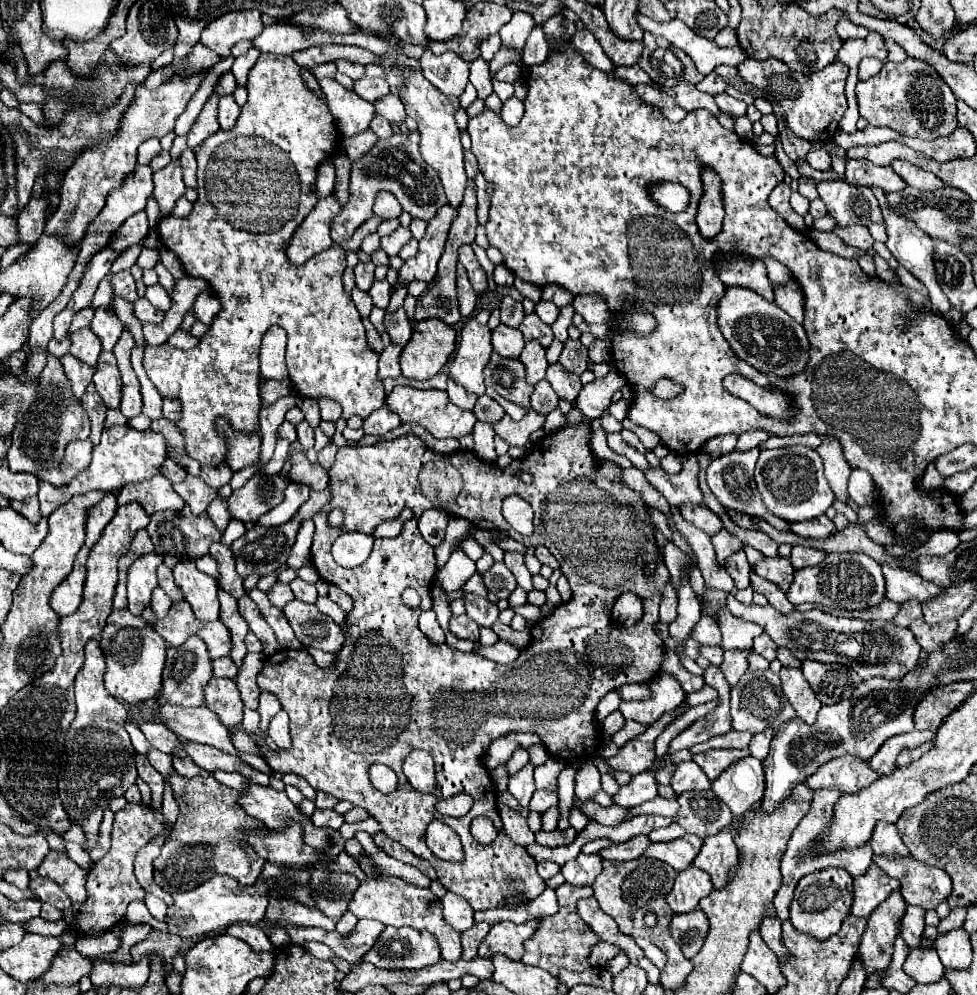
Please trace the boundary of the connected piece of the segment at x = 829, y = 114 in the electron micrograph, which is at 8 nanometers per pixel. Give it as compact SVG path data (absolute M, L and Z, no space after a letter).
M774 57L766 61L746 59L744 63L738 65L738 73L746 83L762 89L774 103L778 103L784 109L786 121L798 137L808 141L822 141L822 143L826 143L828 139L834 139L840 127L840 119L846 111L844 87L846 87L848 67L844 67L844 63L834 61L814 75L802 75L802 73L790 71L786 63Z

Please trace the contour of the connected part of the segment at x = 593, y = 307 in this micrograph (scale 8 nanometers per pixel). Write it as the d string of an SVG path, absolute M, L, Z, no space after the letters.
M576 295L572 301L576 313L580 313L584 317L586 323L590 325L598 325L598 323L610 323L612 313L606 307L604 299L598 295Z

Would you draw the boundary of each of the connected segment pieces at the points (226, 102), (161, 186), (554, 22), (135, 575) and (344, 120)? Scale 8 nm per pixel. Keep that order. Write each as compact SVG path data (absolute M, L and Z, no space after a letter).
M224 95L218 101L218 121L222 129L232 129L240 115L240 107L234 101L234 95Z
M172 161L168 167L154 173L154 199L160 207L160 215L166 217L172 213L176 199L180 199L186 191L182 181L182 169L178 161Z
M554 15L552 19L548 19L542 27L544 27L544 33L552 35L552 37L558 37L558 39L566 39L564 33L562 33L562 15Z
M148 553L134 561L128 571L128 611L132 615L142 615L142 611L150 605L150 593L158 585L156 583L156 567L162 563L160 555Z
M322 79L320 87L328 97L328 107L336 119L336 127L344 137L351 137L368 129L374 107L354 91L344 89L336 79Z

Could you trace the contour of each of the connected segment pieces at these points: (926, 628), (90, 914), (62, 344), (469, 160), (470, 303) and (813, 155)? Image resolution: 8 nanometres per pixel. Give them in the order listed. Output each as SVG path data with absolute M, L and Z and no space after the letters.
M914 621L910 631L914 633L916 641L920 643L922 651L932 653L932 651L940 651L940 647L948 641L954 639L954 629L958 627L956 621L950 623L940 623L940 625L928 625L926 621Z
M126 803L126 807L116 813L114 829L112 829L112 847L106 859L94 863L92 869L88 871L88 879L86 879L88 899L82 903L78 915L72 921L72 929L76 933L90 935L90 937L98 937L106 933L108 929L116 927L124 919L130 901L146 897L146 891L140 887L140 883L134 877L134 857L138 849L148 845L156 835L164 835L166 839L170 831L172 827L164 825L162 811L152 811L152 807L148 805Z
M66 337L64 341L56 341L56 339L52 339L52 341L48 343L48 351L50 351L52 355L56 355L58 359L62 359L62 355L66 355L68 349L70 349L70 339L68 339L68 337Z
M464 151L464 163L466 163L466 175L474 181L476 175L480 173L480 169L478 169L478 161L476 161L476 157L472 155L472 151Z
M458 263L458 269L456 269L456 285L458 285L458 301L460 301L460 313L462 317L470 317L470 313L474 311L476 307L476 301L478 301L478 293L472 289L472 285L468 283L468 277L466 277L466 271L464 271L464 265Z
M810 149L810 153L806 155L806 161L820 171L828 171L830 169L830 155L824 149Z

